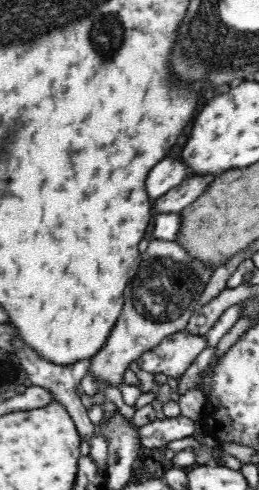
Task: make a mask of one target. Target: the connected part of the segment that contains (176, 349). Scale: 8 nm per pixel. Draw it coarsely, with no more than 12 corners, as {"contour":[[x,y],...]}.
{"contour":[[185,329],[144,352],[146,373],[178,379],[200,352],[205,337]]}

